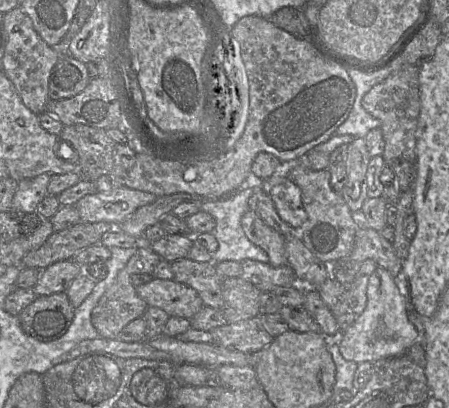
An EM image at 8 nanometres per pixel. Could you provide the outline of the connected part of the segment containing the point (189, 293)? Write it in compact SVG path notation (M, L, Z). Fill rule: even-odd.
M156 279L137 286L136 293L149 307L158 307L170 317L192 319L204 306L192 287L175 280Z

